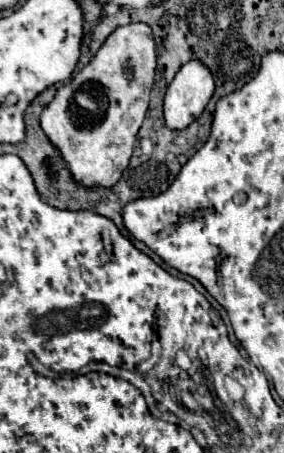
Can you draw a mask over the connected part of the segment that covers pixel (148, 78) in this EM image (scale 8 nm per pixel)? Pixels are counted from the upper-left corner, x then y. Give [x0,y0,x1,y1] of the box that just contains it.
[41,23,155,189]

